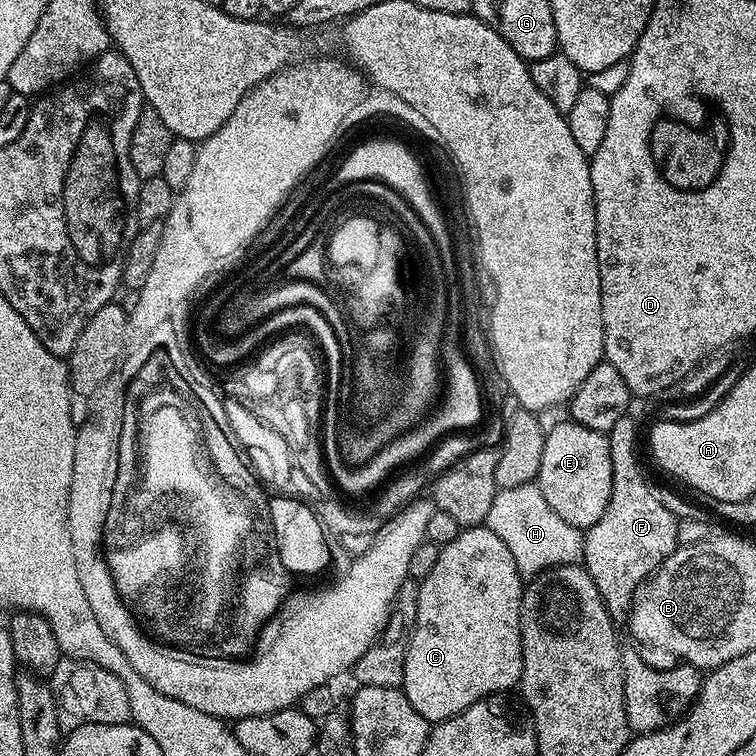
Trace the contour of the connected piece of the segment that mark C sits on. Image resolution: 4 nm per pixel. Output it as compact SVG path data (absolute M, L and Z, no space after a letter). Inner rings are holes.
M487 526L461 530L454 542L441 547L434 570L419 581L419 586L416 625L407 637L404 649L402 690L410 706L414 706L422 718L439 722L474 706L474 702L507 693L507 688L515 689L520 682L524 661L520 611L526 584L518 566L514 566L514 554L506 550L506 542Z

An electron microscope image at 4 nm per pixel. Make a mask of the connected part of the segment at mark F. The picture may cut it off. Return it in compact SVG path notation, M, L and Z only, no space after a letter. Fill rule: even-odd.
M626 414L614 422L614 426L607 432L610 442L610 462L612 463L612 493L606 514L594 522L584 532L584 559L582 567L594 578L594 586L598 586L600 596L608 608L608 613L613 621L620 622L627 617L632 601L636 599L643 583L649 579L658 569L660 564L670 554L675 552L677 517L672 517L672 512L652 493L644 472L640 469L640 460L636 457L636 420L632 414Z

